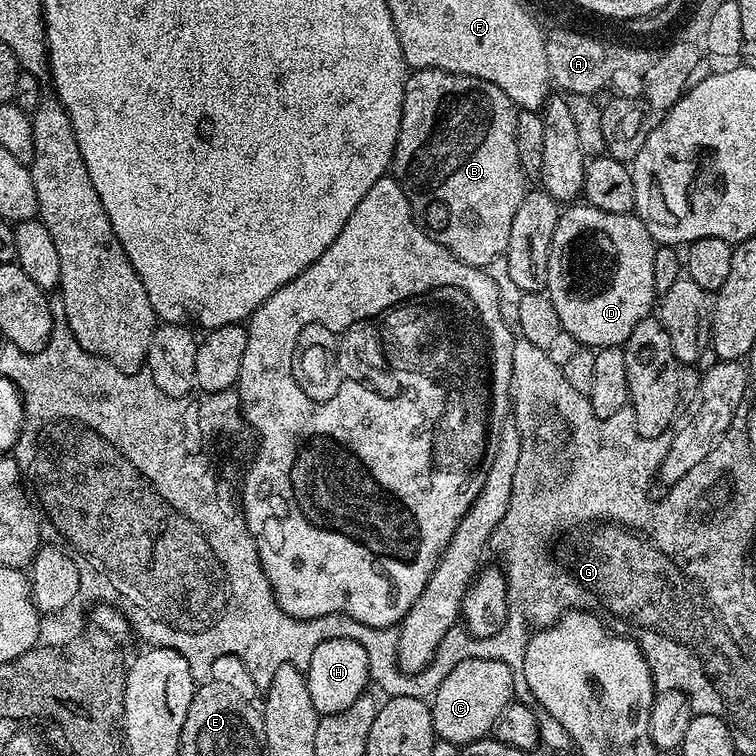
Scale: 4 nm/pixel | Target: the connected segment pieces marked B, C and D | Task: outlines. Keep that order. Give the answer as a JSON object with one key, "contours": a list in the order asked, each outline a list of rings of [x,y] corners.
{"contours":[[[[417,68],[409,75],[404,87],[404,97],[402,98],[402,122],[398,130],[398,142],[392,155],[390,165],[391,175],[402,186],[406,198],[412,207],[412,214],[416,217],[421,228],[445,248],[454,258],[466,262],[475,268],[487,269],[494,258],[504,255],[510,242],[510,222],[514,222],[514,214],[518,211],[518,205],[522,202],[526,191],[526,177],[520,163],[518,162],[518,146],[514,146],[516,137],[516,114],[517,107],[512,99],[498,86],[486,82],[477,76],[467,76],[466,74],[454,74],[441,68]]],[[[469,655],[468,660],[457,659],[434,689],[430,700],[434,730],[439,739],[461,746],[485,739],[495,729],[502,710],[513,703],[512,691],[518,688],[514,670],[506,662]]],[[[587,202],[565,207],[550,242],[546,285],[546,295],[558,310],[561,329],[574,334],[585,348],[624,345],[634,326],[653,315],[658,300],[654,286],[657,247],[639,216],[632,212],[598,210]]]]}

